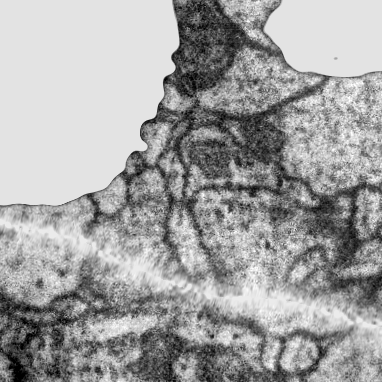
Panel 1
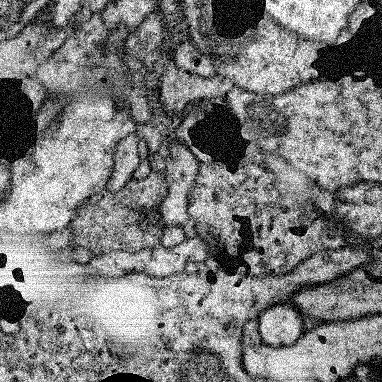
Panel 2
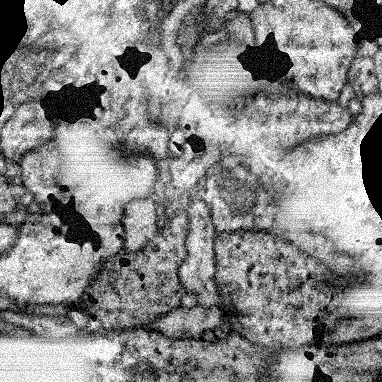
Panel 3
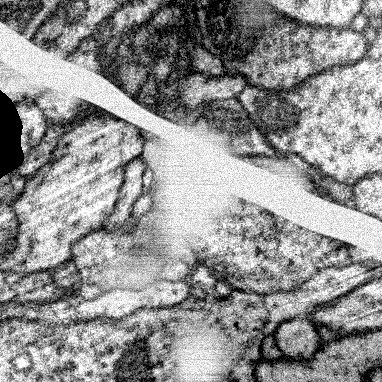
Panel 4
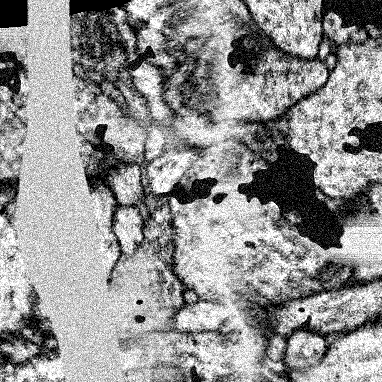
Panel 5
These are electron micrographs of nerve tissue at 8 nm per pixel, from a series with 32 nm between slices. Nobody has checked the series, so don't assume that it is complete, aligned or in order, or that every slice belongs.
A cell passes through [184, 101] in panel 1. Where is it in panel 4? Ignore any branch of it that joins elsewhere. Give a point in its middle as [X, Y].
[207, 64]

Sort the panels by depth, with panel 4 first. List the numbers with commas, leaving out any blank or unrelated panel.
4, 2, 3, 5, 1

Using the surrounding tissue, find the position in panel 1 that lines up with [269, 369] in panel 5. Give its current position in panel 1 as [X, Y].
[266, 370]

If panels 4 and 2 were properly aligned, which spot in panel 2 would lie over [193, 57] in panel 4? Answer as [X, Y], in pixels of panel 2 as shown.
[183, 55]

